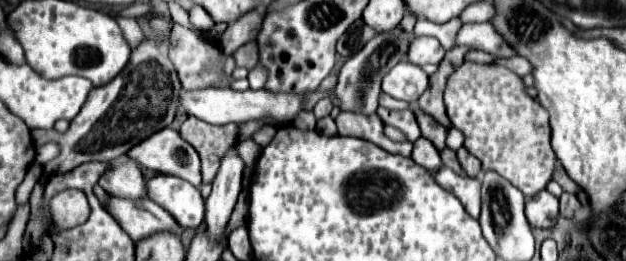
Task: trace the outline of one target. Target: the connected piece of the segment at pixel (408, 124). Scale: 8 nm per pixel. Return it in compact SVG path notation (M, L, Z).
M377 108L379 118L383 118L385 124L391 124L395 128L399 128L409 142L415 142L415 138L421 136L415 114L411 110L387 110L387 108Z

